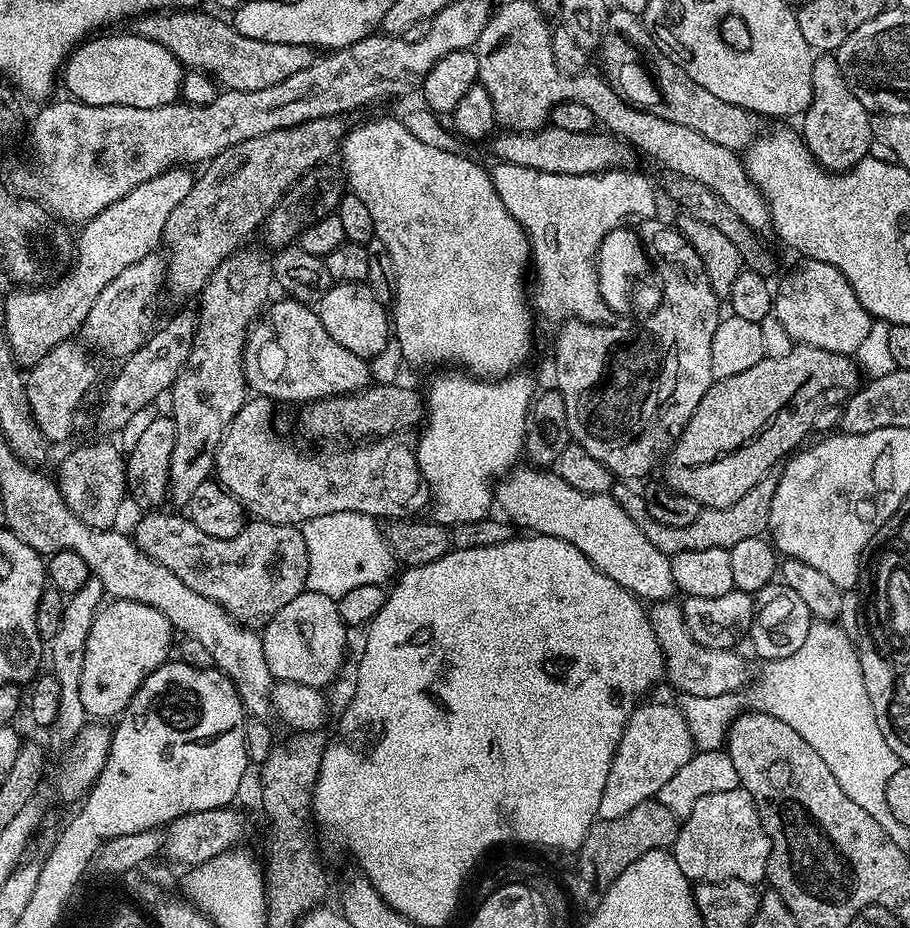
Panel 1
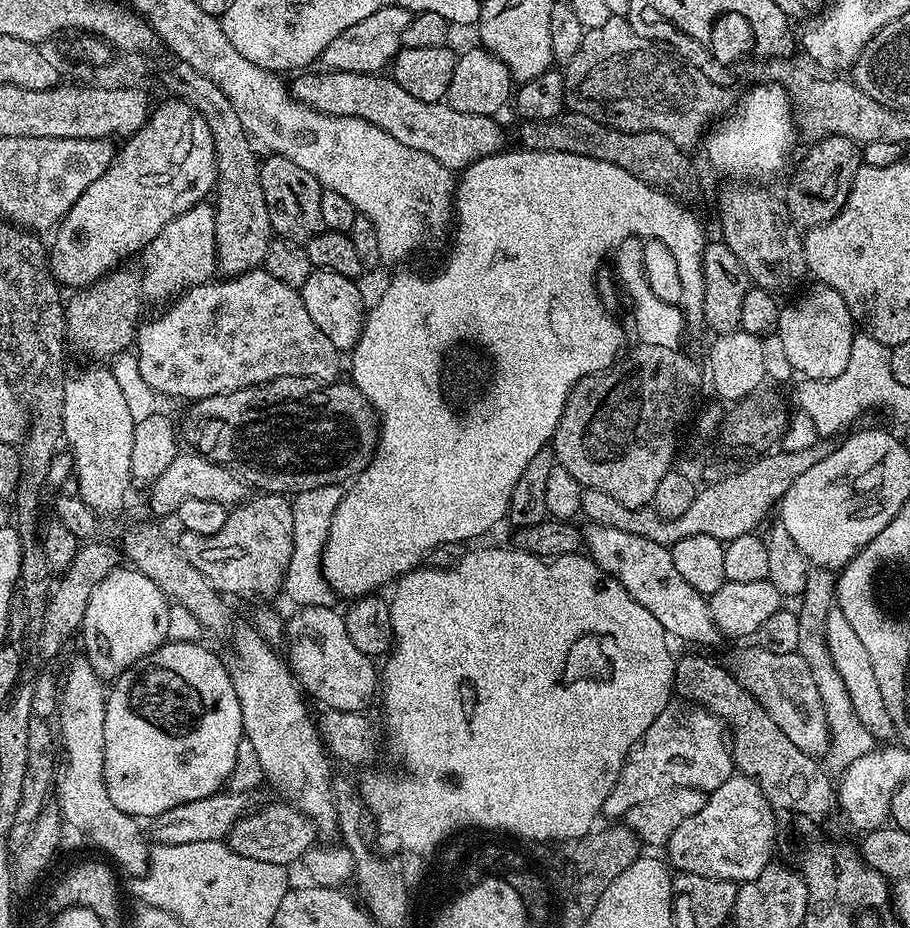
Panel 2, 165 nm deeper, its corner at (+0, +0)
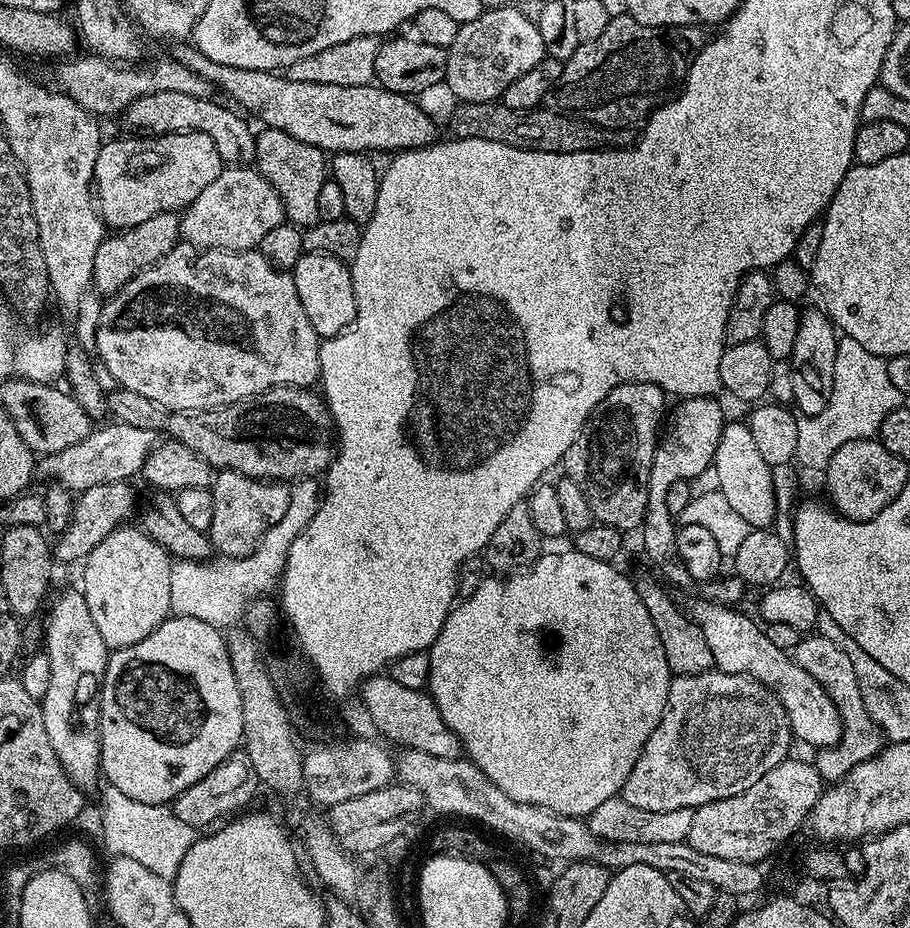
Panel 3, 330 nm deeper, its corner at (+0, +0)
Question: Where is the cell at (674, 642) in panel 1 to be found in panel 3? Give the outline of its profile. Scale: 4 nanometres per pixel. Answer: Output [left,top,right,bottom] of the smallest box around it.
[794,634,886,782]

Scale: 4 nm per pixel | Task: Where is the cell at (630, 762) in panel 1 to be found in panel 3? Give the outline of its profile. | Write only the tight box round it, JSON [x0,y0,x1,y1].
[622,670,792,810]

